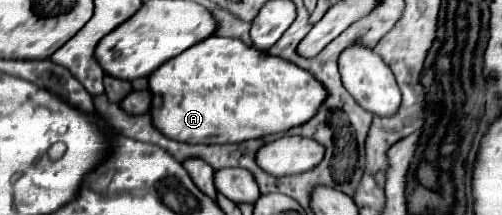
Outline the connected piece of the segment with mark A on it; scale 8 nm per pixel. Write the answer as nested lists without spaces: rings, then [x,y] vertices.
[[[209,36],[177,58],[167,60],[149,76],[151,122],[167,138],[187,144],[235,144],[251,138],[263,138],[275,132],[287,132],[299,122],[307,122],[327,96],[323,86],[305,74],[299,66],[283,62],[283,58],[255,50],[235,38]]]

